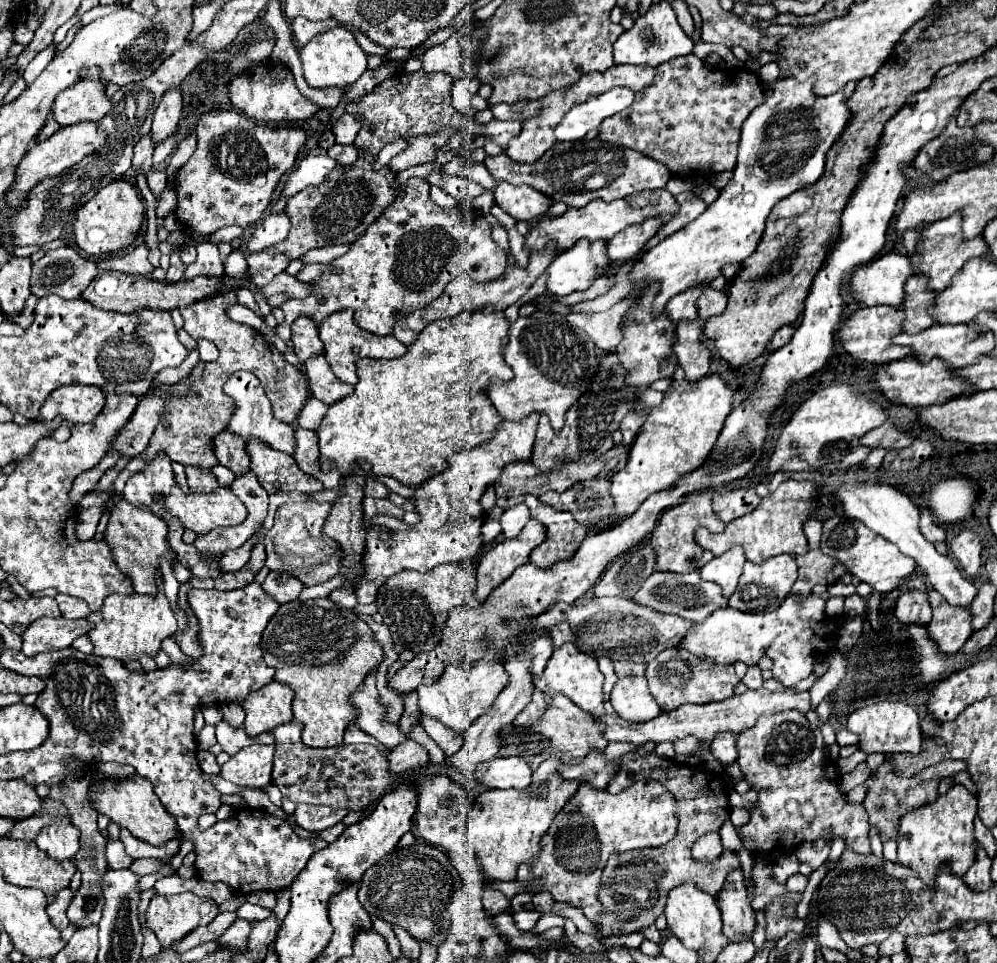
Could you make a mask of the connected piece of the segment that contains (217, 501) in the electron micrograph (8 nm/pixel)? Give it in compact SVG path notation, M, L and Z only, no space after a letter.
M175 481L173 487L171 487L171 493L169 495L159 495L155 497L155 501L159 505L163 505L173 517L177 517L183 527L187 529L193 529L197 535L203 535L215 527L231 527L231 525L239 525L245 521L247 517L247 509L245 505L241 503L241 499L229 489L229 487L217 487L215 491L211 493L197 493L193 489L189 489L187 493L183 491L183 487Z

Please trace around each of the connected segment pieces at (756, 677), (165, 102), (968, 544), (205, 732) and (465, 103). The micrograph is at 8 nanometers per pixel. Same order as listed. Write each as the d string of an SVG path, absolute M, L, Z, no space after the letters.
M757 665L749 667L747 669L747 675L743 677L743 683L749 687L749 689L761 689L763 687L763 679L761 679L761 669Z
M173 87L173 89L167 89L159 107L155 109L155 115L153 115L153 127L151 127L151 133L155 135L155 143L163 141L165 137L169 137L177 123L179 123L179 117L181 117L181 109L183 109L183 99L181 99L181 89Z
M961 531L951 543L951 553L969 577L975 577L981 567L981 539L973 531Z
M205 725L201 733L197 736L198 748L202 750L207 750L209 747L216 743L215 737L215 726Z
M466 77L455 80L452 85L452 105L455 109L467 117L473 117L471 107L471 95L475 95L479 89L479 81L475 77Z

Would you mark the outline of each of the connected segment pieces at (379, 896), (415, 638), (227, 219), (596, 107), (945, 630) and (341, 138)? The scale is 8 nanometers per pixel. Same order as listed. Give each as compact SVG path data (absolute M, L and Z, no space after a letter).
M417 841L411 847L393 849L363 875L359 901L369 915L401 925L417 941L429 941L437 947L447 937L447 905L457 889L461 889L461 877L449 857L433 845Z
M461 563L437 565L427 573L419 571L399 571L389 577L377 593L377 611L383 615L383 623L393 635L393 643L405 645L413 653L431 651L441 641L441 631L451 607L465 605L473 595L473 573Z
M211 111L199 119L197 125L197 149L189 157L189 161L179 169L175 177L175 191L177 191L177 209L175 215L183 223L185 229L207 237L221 227L237 225L247 229L255 221L261 219L263 211L271 203L271 195L279 185L279 173L287 173L299 155L307 139L305 129L301 127L267 127L251 121L237 111Z
M613 87L603 95L589 97L583 103L575 103L555 127L557 141L577 141L585 137L587 131L595 129L605 117L611 117L635 101L635 91L629 87Z
M935 589L929 591L929 603L933 607L933 619L927 625L929 635L939 643L939 649L943 653L949 653L949 655L957 653L965 645L967 637L971 637L971 633L973 633L973 627L971 627L971 621L973 621L971 609L969 607L953 607L953 605L949 605Z
M343 113L339 117L339 121L335 125L331 125L331 131L335 135L335 141L337 143L343 143L343 145L353 145L357 133L363 127L363 121L365 121L365 117L351 115L351 113Z

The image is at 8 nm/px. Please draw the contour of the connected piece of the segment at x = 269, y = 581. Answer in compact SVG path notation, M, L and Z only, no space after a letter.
M271 571L261 587L271 599L275 599L279 603L287 603L287 601L293 601L299 597L303 583L295 581L295 577L283 577L283 575Z

